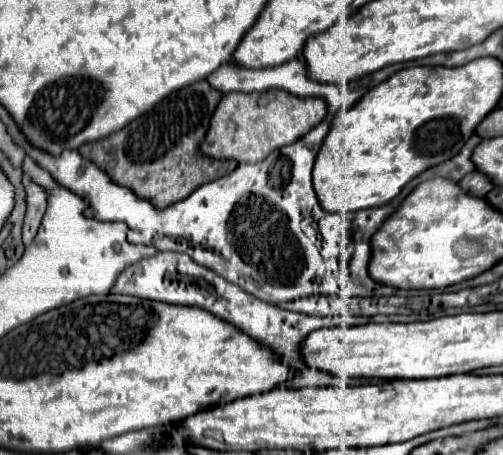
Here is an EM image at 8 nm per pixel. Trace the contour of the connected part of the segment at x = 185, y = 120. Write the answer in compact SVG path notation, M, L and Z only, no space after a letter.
M199 80L163 98L149 112L105 140L83 144L79 154L103 168L111 182L131 188L133 194L149 200L155 208L167 208L187 198L201 184L213 182L237 168L233 160L211 160L199 152L199 144L205 138L219 100L221 94L207 80Z

